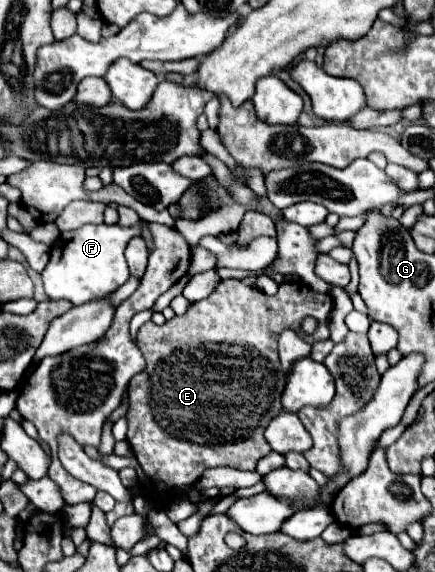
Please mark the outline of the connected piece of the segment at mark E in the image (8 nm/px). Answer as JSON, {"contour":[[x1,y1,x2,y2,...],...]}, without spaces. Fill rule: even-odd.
{"contour":[[220,280,218,288,214,290,214,294,206,300,200,300,196,304,190,304,186,314,184,316,174,316,170,322,166,322,164,326,156,326,154,322,146,322,140,330,138,330,138,336,136,336,136,344,140,348,140,352,144,354,146,358,146,368,142,372,138,372,132,380,130,380,130,386,128,386,128,398,130,398,130,408,128,408,128,436,126,440,130,442,132,450,134,450,134,456,142,468,142,472,146,474,148,478,148,484,154,488,154,490,160,490,160,492,166,492,168,496,174,496,176,490,180,488,186,488,194,482,200,480,204,468,216,468,216,466,230,466,230,468,236,468,236,470,256,470,256,462,266,456,272,448,270,444,266,442,264,438,264,428,268,426,268,422,278,414,278,410,282,410,282,404,280,404,280,396,282,396,282,390,286,386,286,374,282,372,282,366,280,366,280,360,278,360,278,342,276,342,276,336,288,326,292,330,300,328,302,326,302,320,306,316,312,316,314,320,318,320,318,328,314,330,312,336,304,336,308,342,316,342,316,340,326,340,330,338,330,330,328,330,328,324,326,324,326,318,332,310,332,298,328,294,318,294,314,290,310,290,310,286,306,284,300,284,300,282,286,282,278,288,278,294,274,296,266,296,264,292,260,292,258,288,254,286,246,286,244,282,240,280]]}

